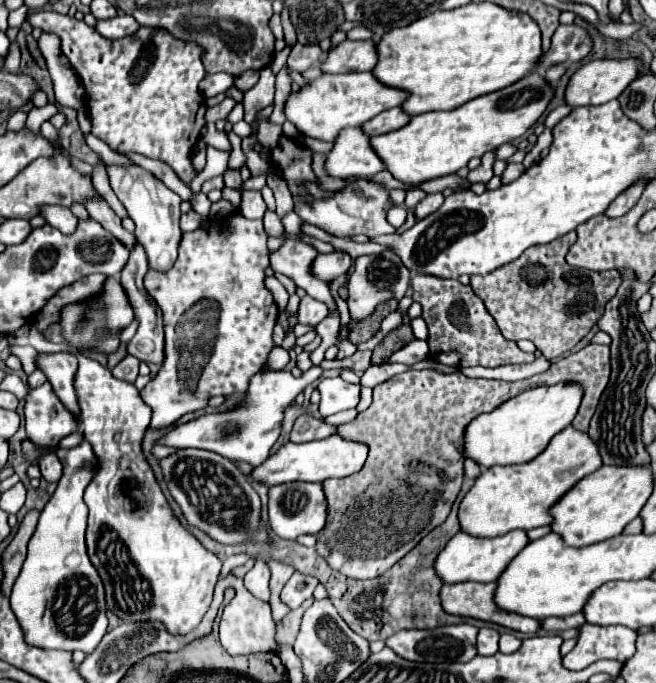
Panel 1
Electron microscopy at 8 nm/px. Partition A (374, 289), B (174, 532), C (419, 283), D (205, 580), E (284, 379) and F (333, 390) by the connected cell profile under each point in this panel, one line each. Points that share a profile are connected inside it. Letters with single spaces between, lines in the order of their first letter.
A
B D
C
E
F

